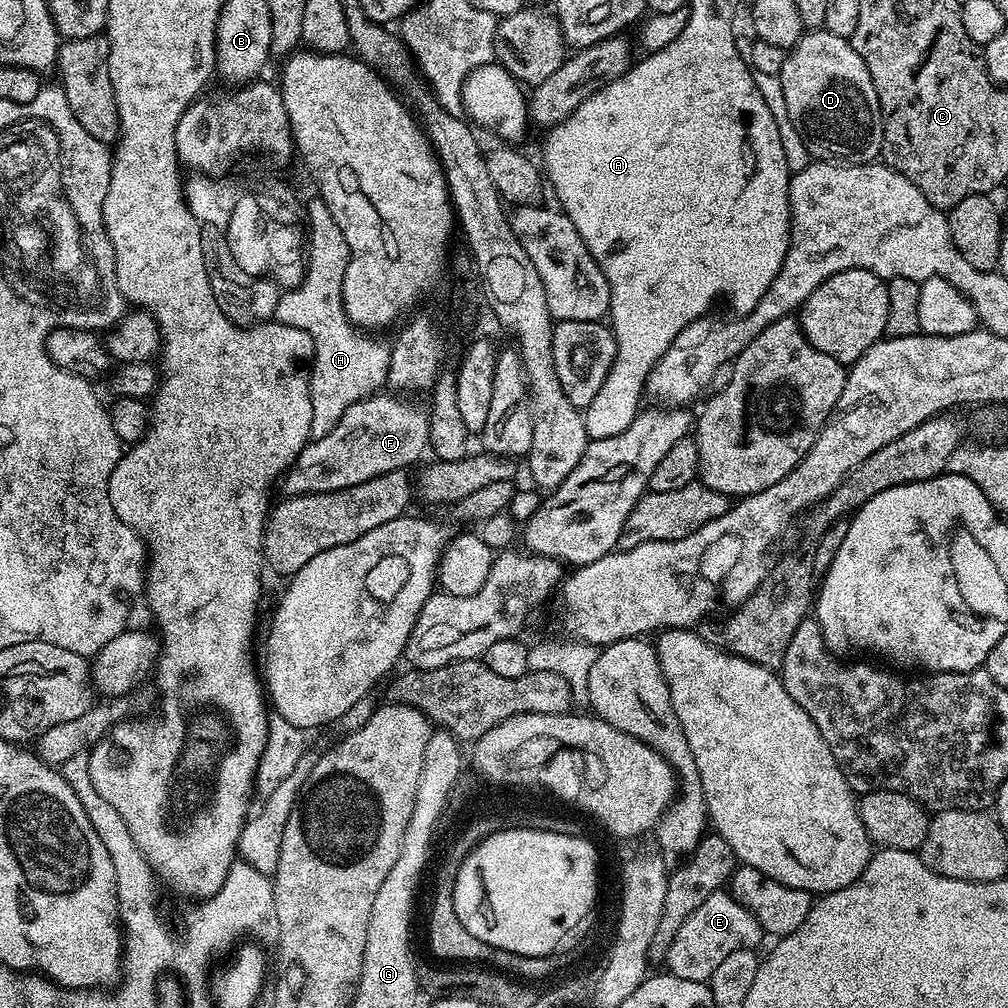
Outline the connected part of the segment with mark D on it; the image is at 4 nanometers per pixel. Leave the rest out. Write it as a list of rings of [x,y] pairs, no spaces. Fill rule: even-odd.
[[[808,30],[785,55],[780,71],[782,95],[786,97],[786,110],[794,130],[802,138],[809,157],[816,162],[843,162],[845,164],[871,164],[880,155],[882,146],[882,114],[870,70],[848,40],[823,30]]]

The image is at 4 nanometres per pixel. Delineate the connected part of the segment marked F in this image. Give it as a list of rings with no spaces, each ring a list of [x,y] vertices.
[[[373,394],[365,400],[354,402],[346,414],[326,434],[317,440],[309,439],[307,446],[298,454],[295,464],[291,464],[282,477],[285,497],[305,496],[319,492],[341,492],[350,486],[358,486],[358,482],[366,482],[370,478],[378,478],[382,474],[390,474],[401,470],[411,469],[411,464],[423,452],[429,451],[428,435],[430,422],[428,412],[420,409],[418,405],[411,404],[411,399],[400,394]]]

